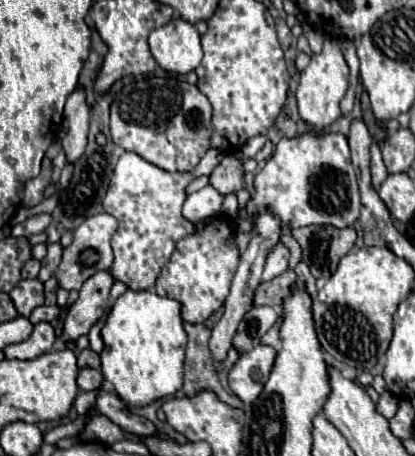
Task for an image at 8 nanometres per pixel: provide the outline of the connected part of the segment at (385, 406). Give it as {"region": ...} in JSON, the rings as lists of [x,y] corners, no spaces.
{"region":[[[384,392],[378,402],[378,412],[386,418],[392,418],[396,414],[396,410],[398,410],[398,398],[392,392]]]}

